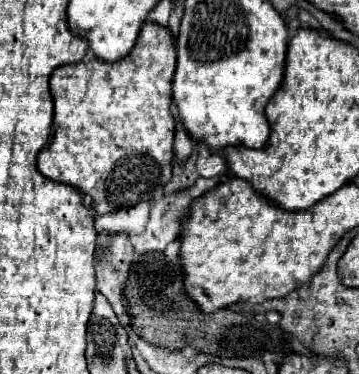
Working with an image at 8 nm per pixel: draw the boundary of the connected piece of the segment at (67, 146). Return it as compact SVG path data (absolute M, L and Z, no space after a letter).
M144 23L144 27L138 33L138 41L134 45L134 49L122 59L116 61L114 65L106 65L104 61L92 59L88 63L78 63L78 65L62 65L58 67L52 77L50 77L50 93L54 99L54 125L52 125L52 137L50 137L50 145L46 145L40 153L38 153L38 171L58 183L66 183L74 189L78 189L80 193L86 193L92 197L94 201L94 211L96 215L104 215L104 213L114 213L120 209L128 209L134 207L140 201L152 201L154 199L154 191L162 189L172 175L172 145L174 145L174 127L176 121L170 113L170 103L172 103L172 77L176 71L176 41L170 35L168 29L158 27L156 23Z

